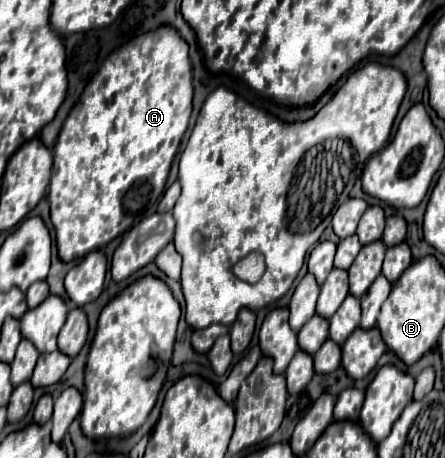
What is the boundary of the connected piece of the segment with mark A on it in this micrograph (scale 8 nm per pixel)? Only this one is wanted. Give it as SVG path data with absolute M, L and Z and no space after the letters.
M164 24L156 30L150 30L142 36L136 36L136 38L116 48L108 56L108 64L102 64L100 70L96 72L96 76L88 82L88 86L84 88L80 100L74 104L68 118L64 120L62 130L58 134L58 142L54 144L54 166L52 166L52 175L48 187L48 202L50 204L50 219L56 232L58 254L64 262L84 258L88 252L100 250L110 240L114 240L118 234L128 230L142 216L142 212L146 210L148 204L158 202L158 198L164 192L164 184L166 184L172 160L174 160L174 156L178 152L178 146L182 142L182 136L188 128L190 112L192 112L192 64L190 64L190 58L188 58L188 44L182 40L182 36L178 34L176 28Z

